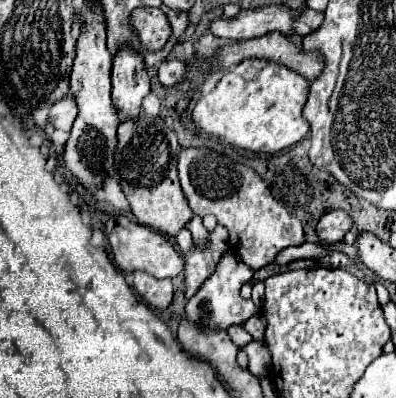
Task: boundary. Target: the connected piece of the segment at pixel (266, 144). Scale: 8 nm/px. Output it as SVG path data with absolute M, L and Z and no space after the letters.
M246 59L228 69L218 87L204 95L194 111L194 123L208 135L216 135L230 145L254 151L276 153L302 141L310 125L302 117L310 81L300 73L266 59Z

